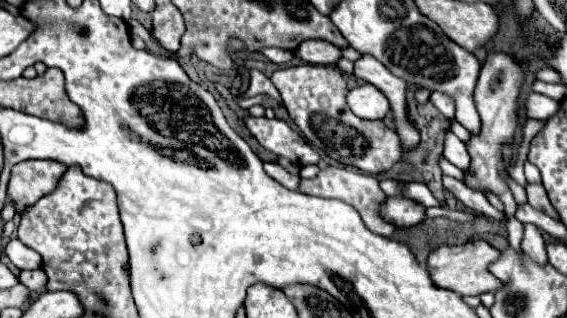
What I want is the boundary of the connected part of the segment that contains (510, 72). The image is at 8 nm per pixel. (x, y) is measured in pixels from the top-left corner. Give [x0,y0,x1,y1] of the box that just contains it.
[466,52,524,216]

